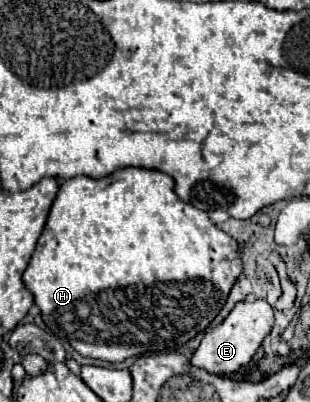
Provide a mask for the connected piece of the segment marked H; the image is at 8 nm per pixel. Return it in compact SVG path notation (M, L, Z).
M120 168L104 178L76 176L60 184L60 192L48 214L48 222L36 244L32 260L24 272L24 284L34 294L34 302L42 310L42 320L60 340L66 338L70 346L82 356L98 358L106 362L124 362L126 358L132 358L132 356L178 350L188 340L192 340L198 332L204 332L212 324L212 320L220 314L242 270L244 270L244 262L242 262L240 244L230 234L226 234L216 224L212 224L208 212L198 210L188 202L182 202L178 194L174 194L174 180L168 174L162 174L160 170L146 170L146 168Z

